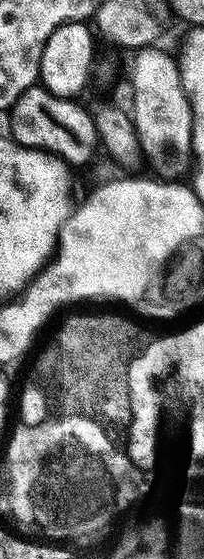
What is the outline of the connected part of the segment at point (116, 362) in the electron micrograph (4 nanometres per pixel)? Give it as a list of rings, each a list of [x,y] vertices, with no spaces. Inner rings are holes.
[[[78,313],[70,317],[54,333],[54,338],[43,347],[34,361],[34,367],[22,385],[22,398],[18,401],[18,421],[23,423],[62,423],[62,421],[128,421],[128,439],[134,441],[134,389],[130,389],[130,373],[134,373],[134,365],[142,361],[146,349],[154,349],[158,341],[170,341],[170,337],[182,337],[182,327],[167,327],[162,323],[141,325],[130,317],[121,317],[118,313]]]

